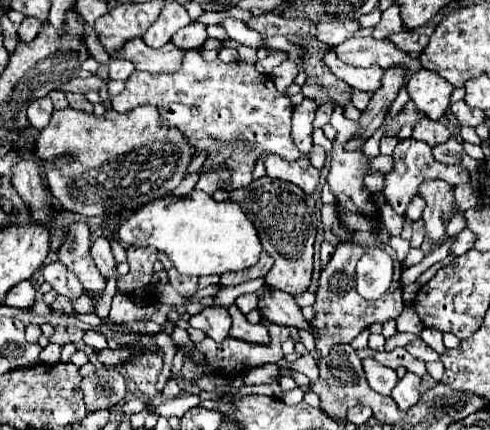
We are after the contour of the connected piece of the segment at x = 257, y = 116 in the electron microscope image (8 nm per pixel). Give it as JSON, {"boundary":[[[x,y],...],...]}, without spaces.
{"boundary":[[[191,49],[191,51],[187,51],[187,55],[183,59],[183,67],[181,67],[179,73],[163,75],[163,73],[135,71],[127,79],[125,89],[117,97],[111,97],[111,107],[119,113],[127,113],[135,107],[147,105],[147,103],[159,107],[161,125],[177,127],[187,137],[191,137],[191,145],[195,147],[197,153],[203,151],[203,149],[209,153],[209,157],[203,165],[205,167],[203,171],[217,169],[217,167],[231,167],[233,169],[231,183],[221,185],[227,191],[247,187],[247,183],[253,181],[251,171],[253,171],[255,161],[267,151],[283,155],[285,159],[291,159],[291,161],[301,157],[301,151],[295,147],[293,137],[291,137],[291,113],[293,113],[291,99],[275,89],[275,83],[271,81],[269,75],[257,73],[255,67],[249,65],[249,63],[241,63],[241,61],[233,61],[233,63],[213,61],[213,63],[207,63],[199,55],[199,49]]]}

